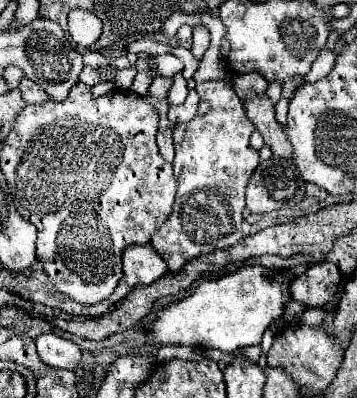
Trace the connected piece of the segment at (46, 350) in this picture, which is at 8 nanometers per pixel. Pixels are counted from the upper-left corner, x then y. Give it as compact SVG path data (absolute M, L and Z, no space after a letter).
M42 334L36 338L36 348L40 354L40 360L54 368L66 368L76 370L80 364L80 346L74 342L60 338L56 334Z

